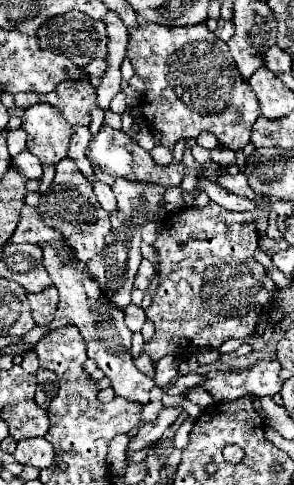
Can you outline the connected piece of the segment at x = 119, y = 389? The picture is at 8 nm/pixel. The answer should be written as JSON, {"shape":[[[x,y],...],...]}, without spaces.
{"shape":[[[42,246],[42,250],[44,250],[44,266],[60,292],[58,310],[54,314],[54,320],[48,324],[48,330],[52,332],[64,326],[76,326],[84,338],[88,358],[92,358],[96,366],[106,374],[106,378],[110,378],[114,394],[130,402],[138,402],[142,406],[148,404],[148,392],[154,386],[154,380],[142,374],[132,362],[130,356],[132,332],[124,324],[124,312],[112,306],[110,300],[106,300],[106,296],[98,290],[98,284],[92,278],[86,278],[82,264],[70,260],[64,262],[62,256],[50,246]]]}

